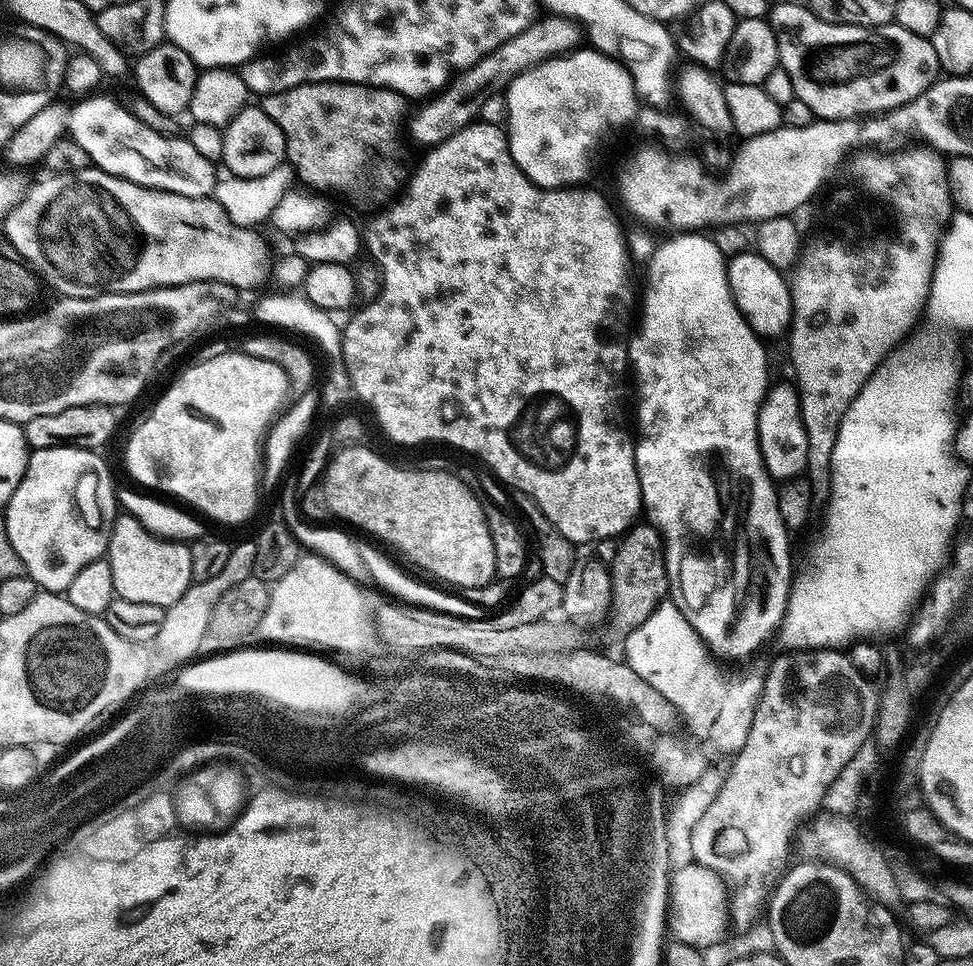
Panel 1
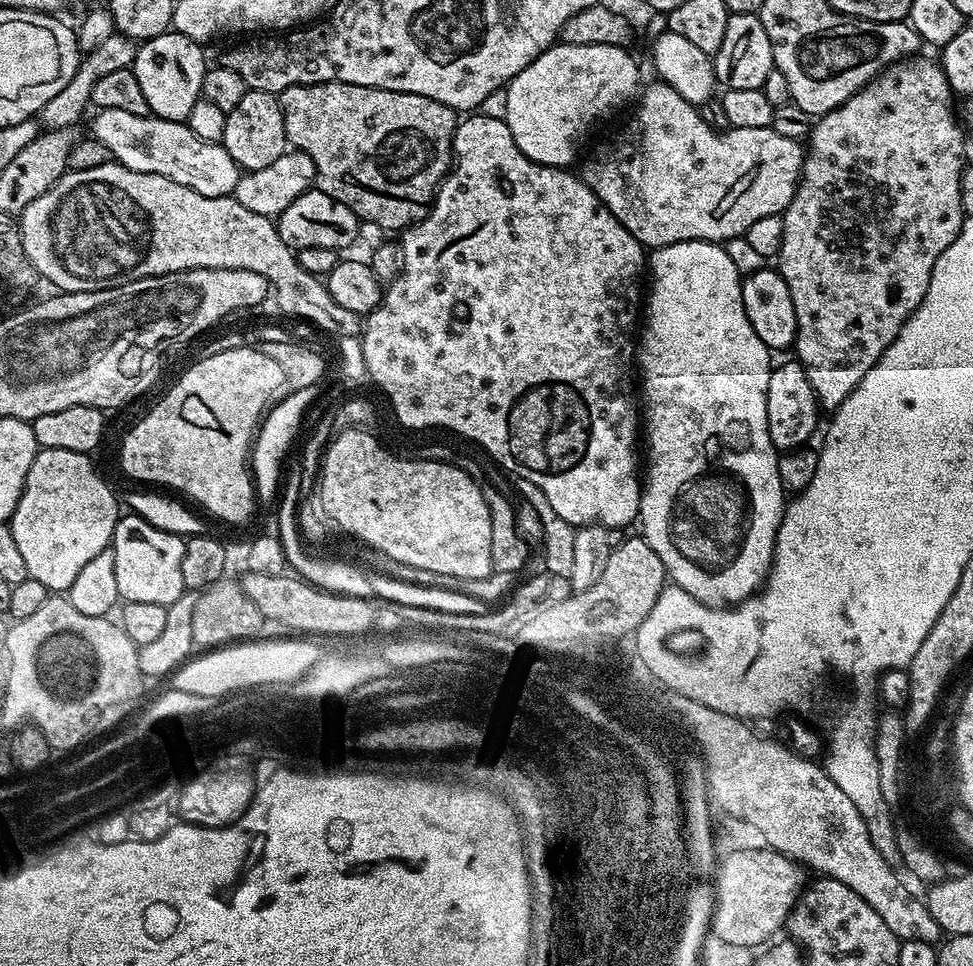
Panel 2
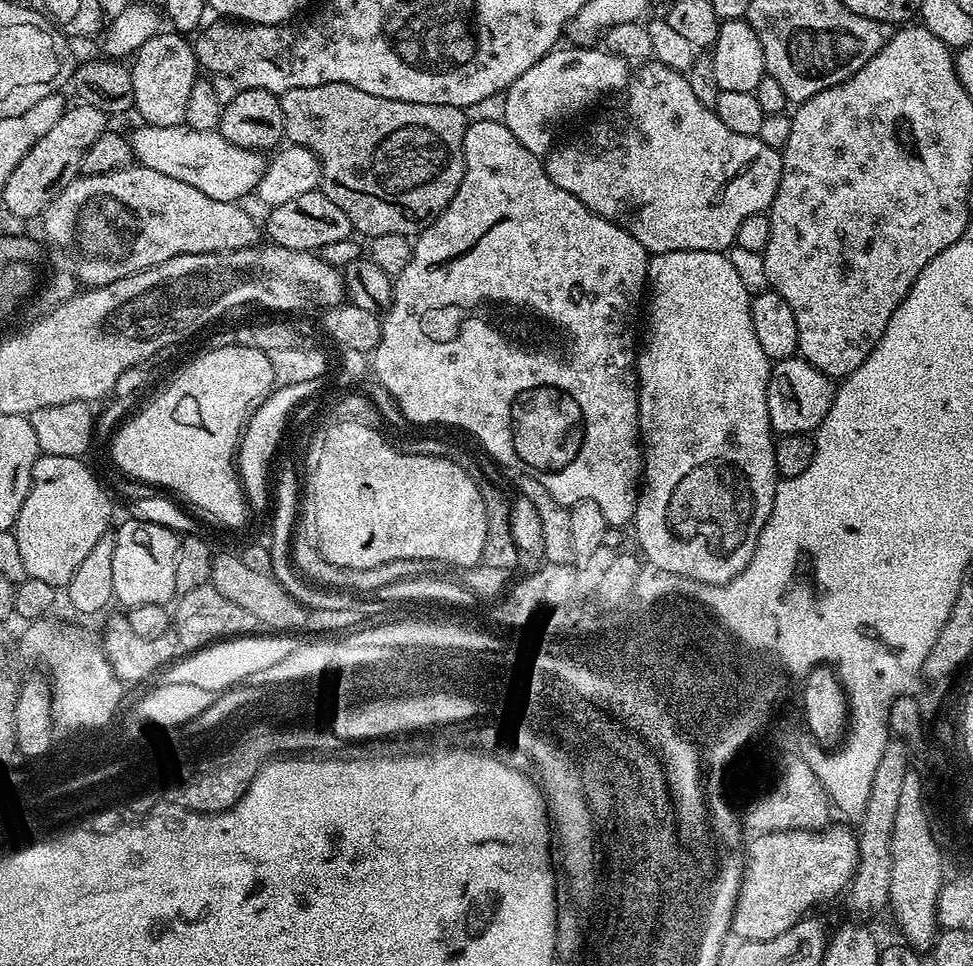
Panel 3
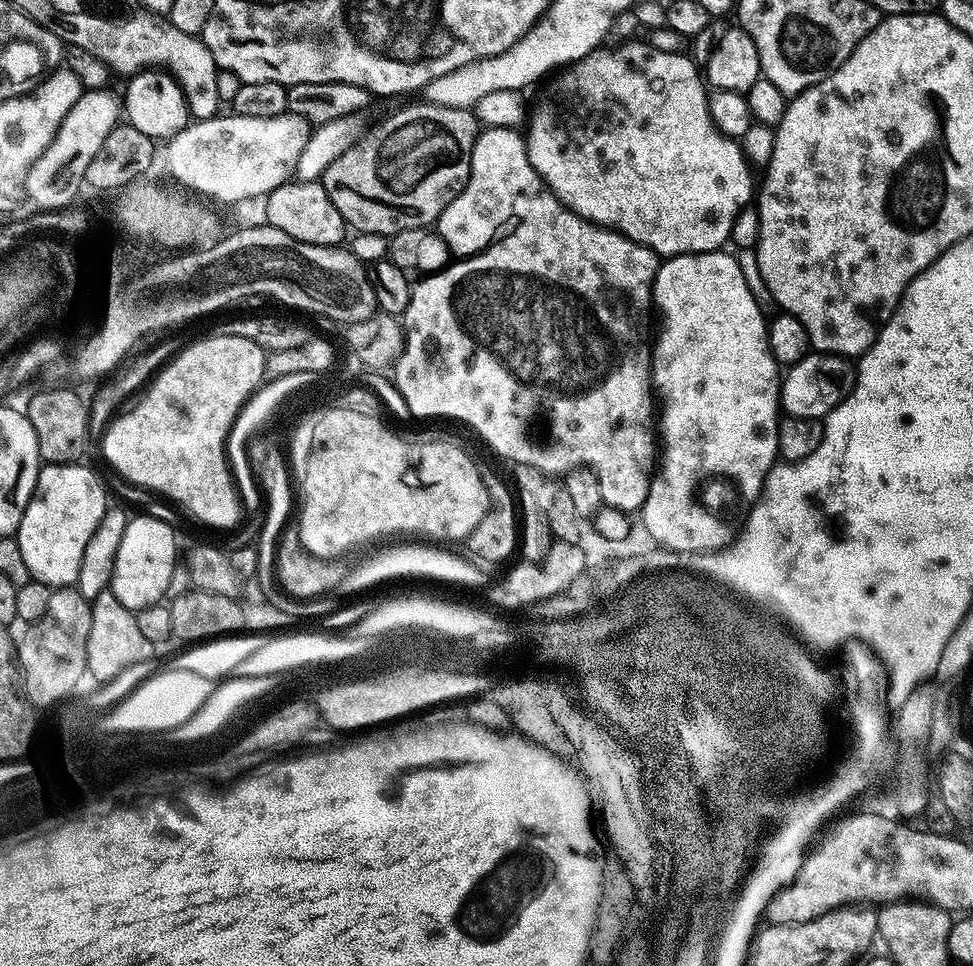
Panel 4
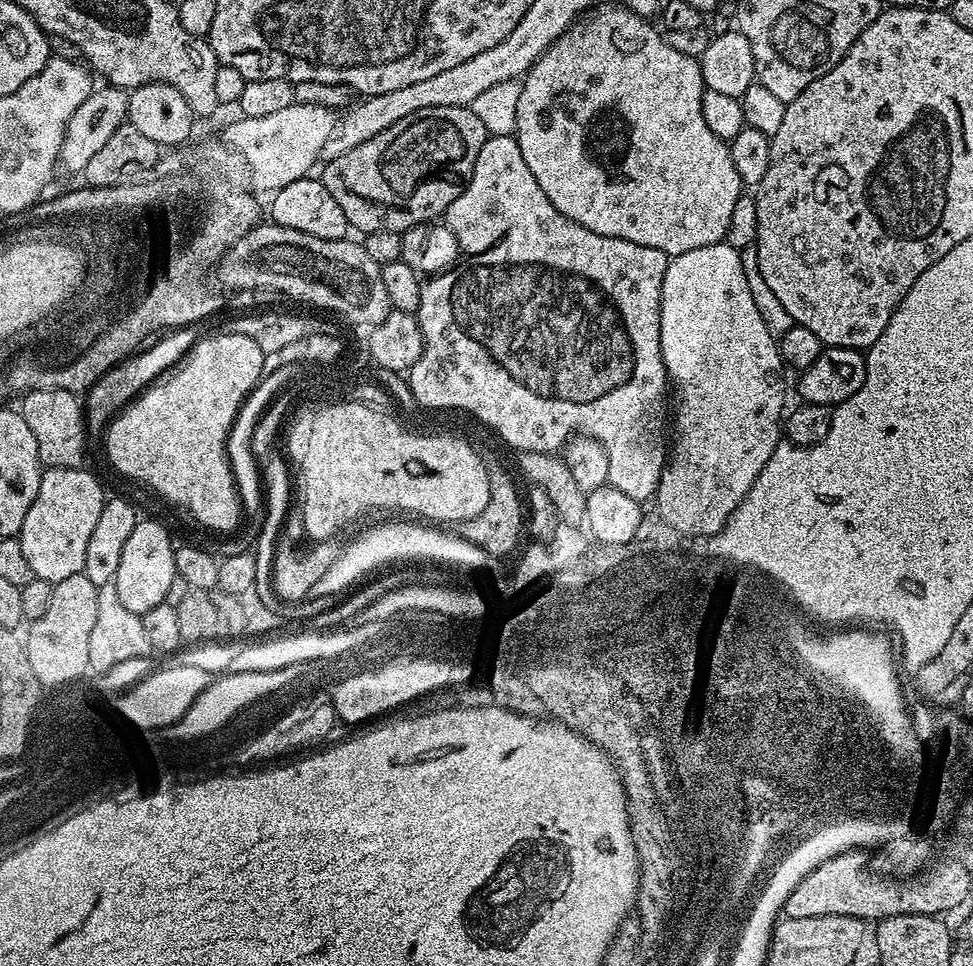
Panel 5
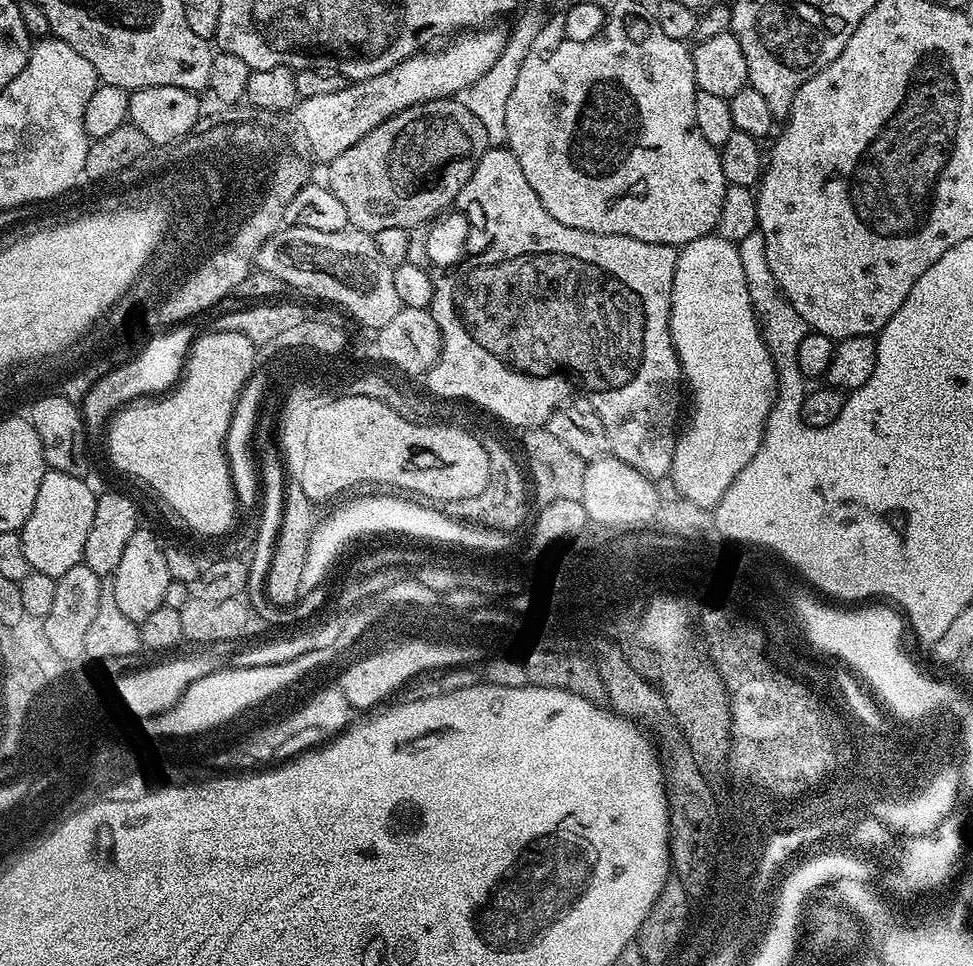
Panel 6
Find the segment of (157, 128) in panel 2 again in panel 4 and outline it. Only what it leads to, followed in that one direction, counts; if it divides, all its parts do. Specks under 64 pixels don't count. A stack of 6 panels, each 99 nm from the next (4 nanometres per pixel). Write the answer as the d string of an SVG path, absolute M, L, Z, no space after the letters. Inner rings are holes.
M221 114L209 120L189 122L163 145L162 164L164 160L165 170L177 180L175 183L181 189L201 197L209 196L204 197L209 201L236 204L255 196L267 197L276 187L289 183L295 173L296 163L310 135L310 125L300 116L291 114L231 115Z

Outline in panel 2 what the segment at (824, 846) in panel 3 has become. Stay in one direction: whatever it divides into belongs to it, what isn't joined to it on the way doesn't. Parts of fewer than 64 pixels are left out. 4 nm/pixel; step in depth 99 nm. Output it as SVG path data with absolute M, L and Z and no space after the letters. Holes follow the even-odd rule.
M768 847L762 850L747 851L743 855L735 853L725 855L719 861L718 867L714 872L716 882L714 880L714 903L710 932L717 936L717 941L720 944L728 944L732 948L751 948L756 950L765 942L771 941L773 939L771 936L779 928L781 931L785 927L788 911L796 904L796 897L805 883L804 876L800 873L800 870L802 871L801 865L796 860Z

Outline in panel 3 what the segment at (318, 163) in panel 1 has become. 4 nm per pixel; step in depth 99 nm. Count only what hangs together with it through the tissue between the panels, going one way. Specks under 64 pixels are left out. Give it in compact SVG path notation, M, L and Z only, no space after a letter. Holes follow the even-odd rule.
M330 82L313 88L299 88L289 92L279 93L282 106L282 118L284 119L284 135L288 144L301 144L320 158L320 184L322 191L330 198L331 202L344 208L349 216L355 231L361 237L371 238L378 234L398 234L412 238L424 231L429 224L434 223L450 206L454 194L458 194L458 186L464 177L464 135L470 123L465 109L446 106L445 104L423 104L422 102L398 102L390 98L378 98L374 94L366 94L366 90L352 92L352 86L342 82Z

